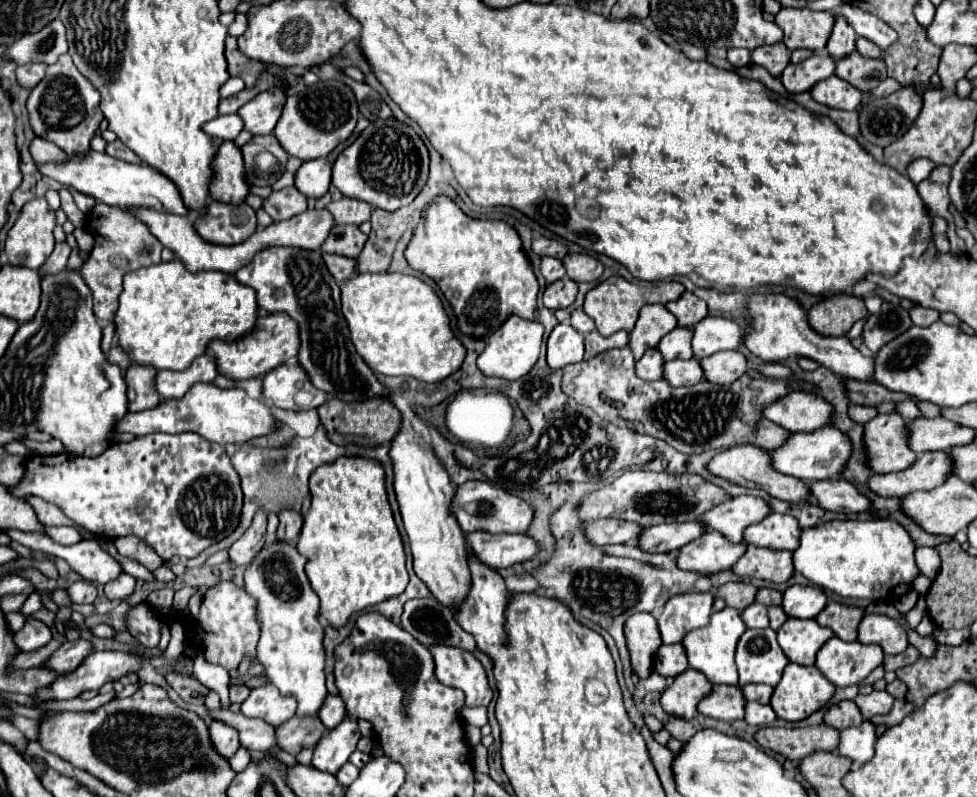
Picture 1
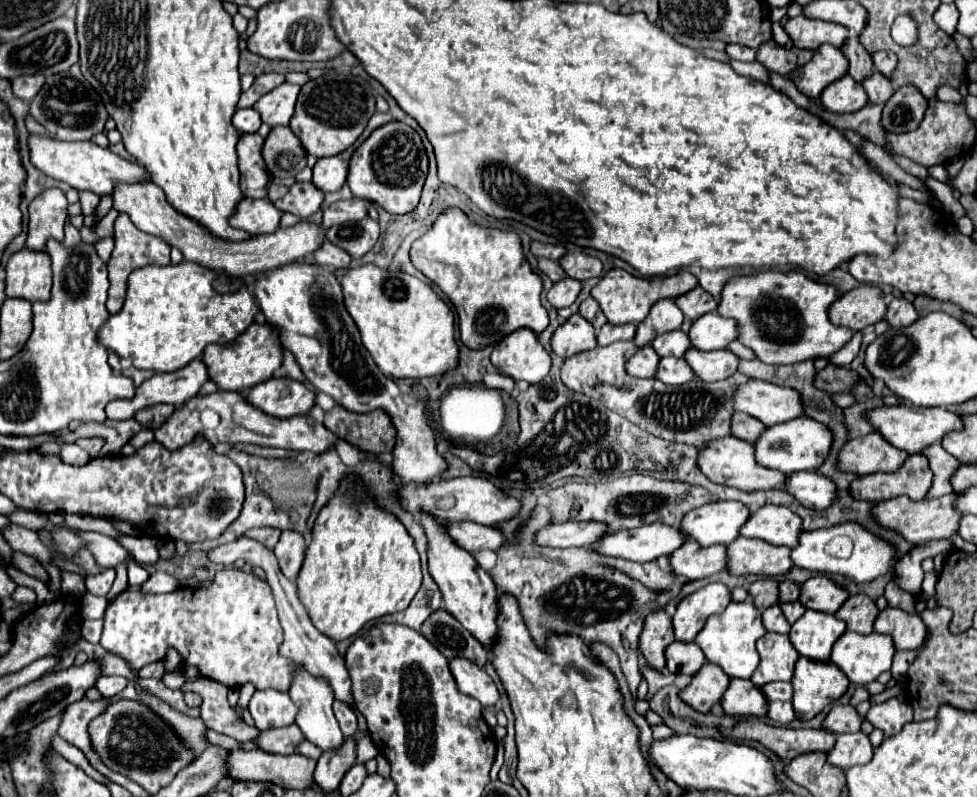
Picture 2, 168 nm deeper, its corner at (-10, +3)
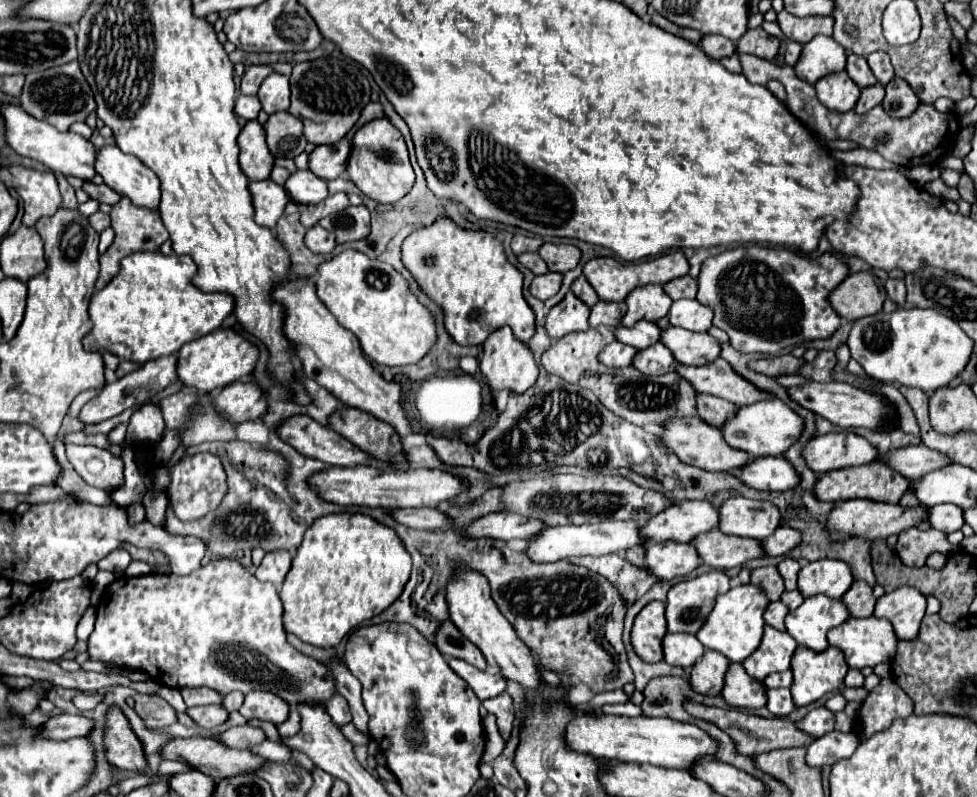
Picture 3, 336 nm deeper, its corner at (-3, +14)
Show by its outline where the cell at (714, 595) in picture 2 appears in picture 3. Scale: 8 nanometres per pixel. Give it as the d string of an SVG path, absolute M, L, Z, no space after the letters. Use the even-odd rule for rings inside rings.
M711 571L669 589L667 625L671 633L697 633L715 605L717 593L729 591L729 577Z

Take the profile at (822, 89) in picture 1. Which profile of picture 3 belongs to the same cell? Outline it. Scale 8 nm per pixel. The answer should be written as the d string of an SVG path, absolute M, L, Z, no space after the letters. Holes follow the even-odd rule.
M845 71L821 77L815 83L815 89L819 101L827 105L827 109L841 111L841 113L853 109L861 93L861 87L851 77L847 77Z

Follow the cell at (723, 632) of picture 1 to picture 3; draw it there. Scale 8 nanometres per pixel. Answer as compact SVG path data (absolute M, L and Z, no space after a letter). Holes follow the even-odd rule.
M735 585L727 593L719 595L715 601L715 607L711 615L707 617L705 625L697 631L697 639L703 643L703 647L723 653L733 663L743 663L757 647L763 635L763 609L767 607L769 599L763 591L755 585Z

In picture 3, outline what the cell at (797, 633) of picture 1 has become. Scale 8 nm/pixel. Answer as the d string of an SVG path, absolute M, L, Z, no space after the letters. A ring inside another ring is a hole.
M815 595L805 599L795 611L789 611L785 617L787 633L803 647L813 651L825 651L827 631L841 625L849 617L847 607L823 595Z

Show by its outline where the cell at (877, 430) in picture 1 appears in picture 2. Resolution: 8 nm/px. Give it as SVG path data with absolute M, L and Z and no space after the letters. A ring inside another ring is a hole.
M872 432L868 436L848 440L848 444L838 452L836 468L850 474L894 472L906 458L906 452L888 444L878 432Z

